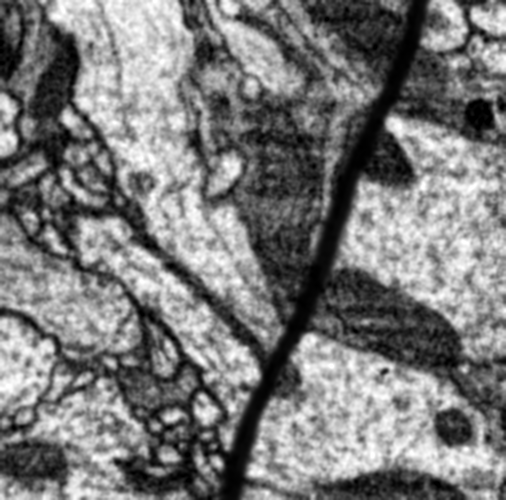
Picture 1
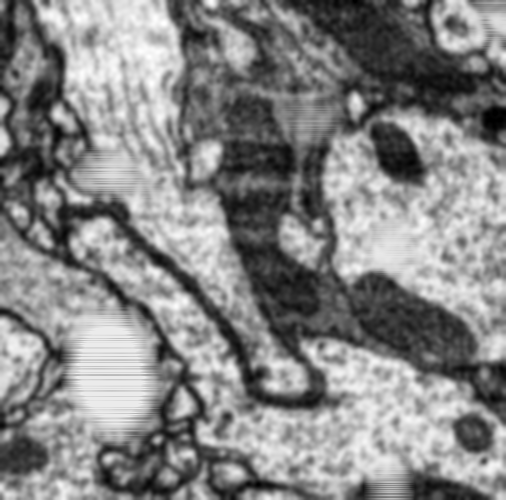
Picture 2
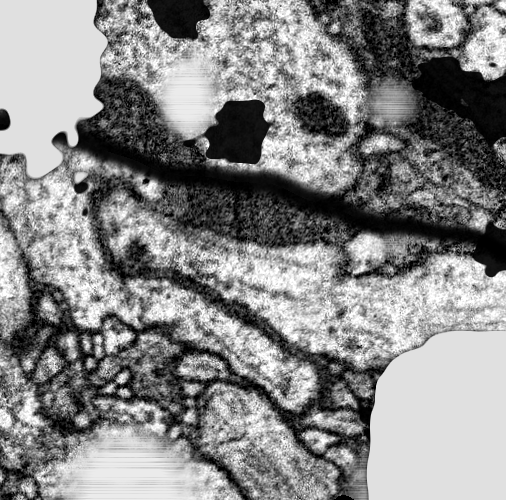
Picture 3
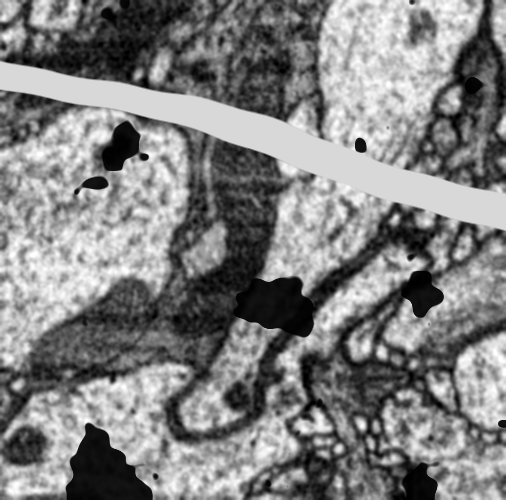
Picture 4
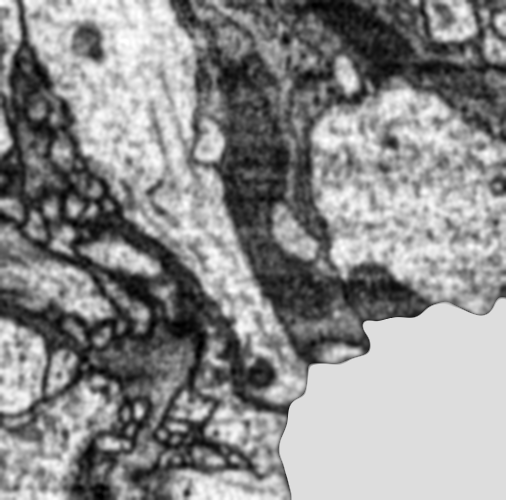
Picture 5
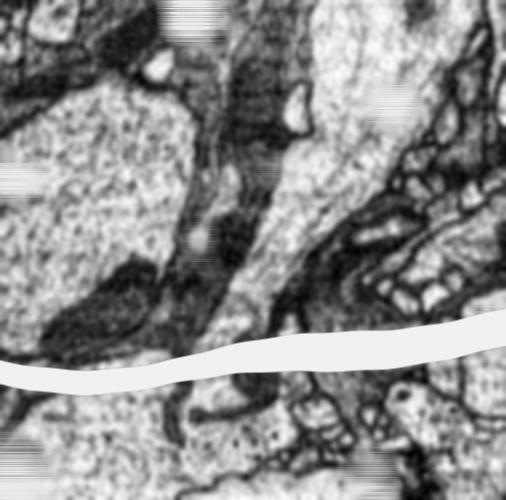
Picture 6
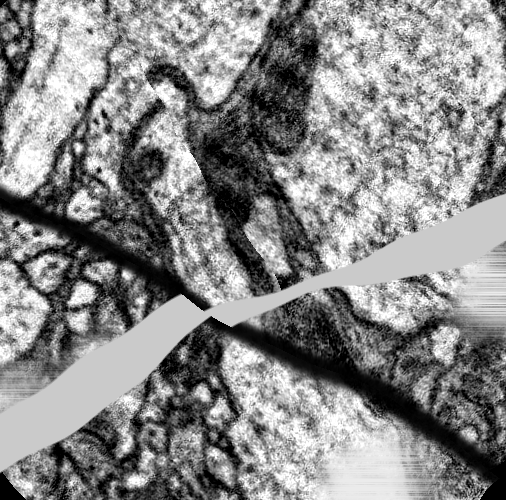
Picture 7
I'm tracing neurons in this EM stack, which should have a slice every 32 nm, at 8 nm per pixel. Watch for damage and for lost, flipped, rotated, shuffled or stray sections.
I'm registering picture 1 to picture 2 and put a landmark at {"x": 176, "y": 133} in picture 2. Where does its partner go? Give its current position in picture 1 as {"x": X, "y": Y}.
{"x": 196, "y": 139}

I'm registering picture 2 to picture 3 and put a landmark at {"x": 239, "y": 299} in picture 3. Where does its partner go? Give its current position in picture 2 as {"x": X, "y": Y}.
{"x": 198, "y": 278}

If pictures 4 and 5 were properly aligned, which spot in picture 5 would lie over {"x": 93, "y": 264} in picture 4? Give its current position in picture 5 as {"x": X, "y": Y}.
{"x": 409, "y": 253}

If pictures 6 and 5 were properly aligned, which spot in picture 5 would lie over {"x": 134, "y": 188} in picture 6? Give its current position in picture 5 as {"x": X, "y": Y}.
{"x": 368, "y": 196}

